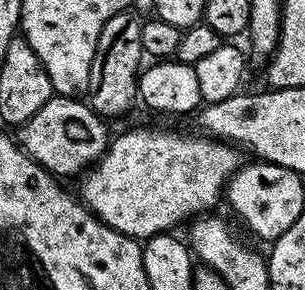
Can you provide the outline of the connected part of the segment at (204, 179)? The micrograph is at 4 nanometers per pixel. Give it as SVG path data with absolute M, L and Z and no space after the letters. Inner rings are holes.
M130 128L127 132L122 132L118 137L111 139L106 145L106 152L98 159L98 163L93 165L81 177L82 192L80 191L80 199L99 220L105 222L110 228L115 228L117 232L122 232L125 236L133 236L135 240L144 242L150 236L155 236L161 232L170 232L174 230L177 224L185 225L187 222L193 221L195 218L209 213L210 208L217 200L221 201L224 196L224 189L230 182L230 177L238 171L240 167L239 149L229 142L215 140L213 136L205 134L197 134L198 136L189 136L186 132L169 132L166 128Z

